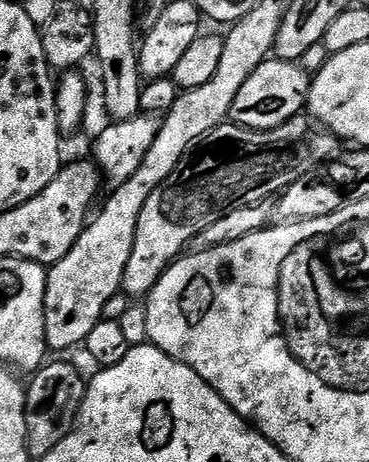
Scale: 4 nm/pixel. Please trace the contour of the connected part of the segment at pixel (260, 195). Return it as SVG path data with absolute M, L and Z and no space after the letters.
M304 114L287 120L282 126L261 132L242 128L231 122L221 124L188 152L182 162L174 166L174 174L170 174L170 178L166 178L166 182L162 182L162 186L158 186L158 190L154 190L154 194L146 198L146 206L142 206L142 214L138 214L134 250L130 250L130 262L126 262L123 295L129 298L147 298L164 271L191 245L194 237L202 234L202 230L214 226L214 222L230 214L230 210L265 203L269 199L267 196L275 197L294 182L298 182L298 178L313 175L321 165L335 160L341 152L341 141Z

